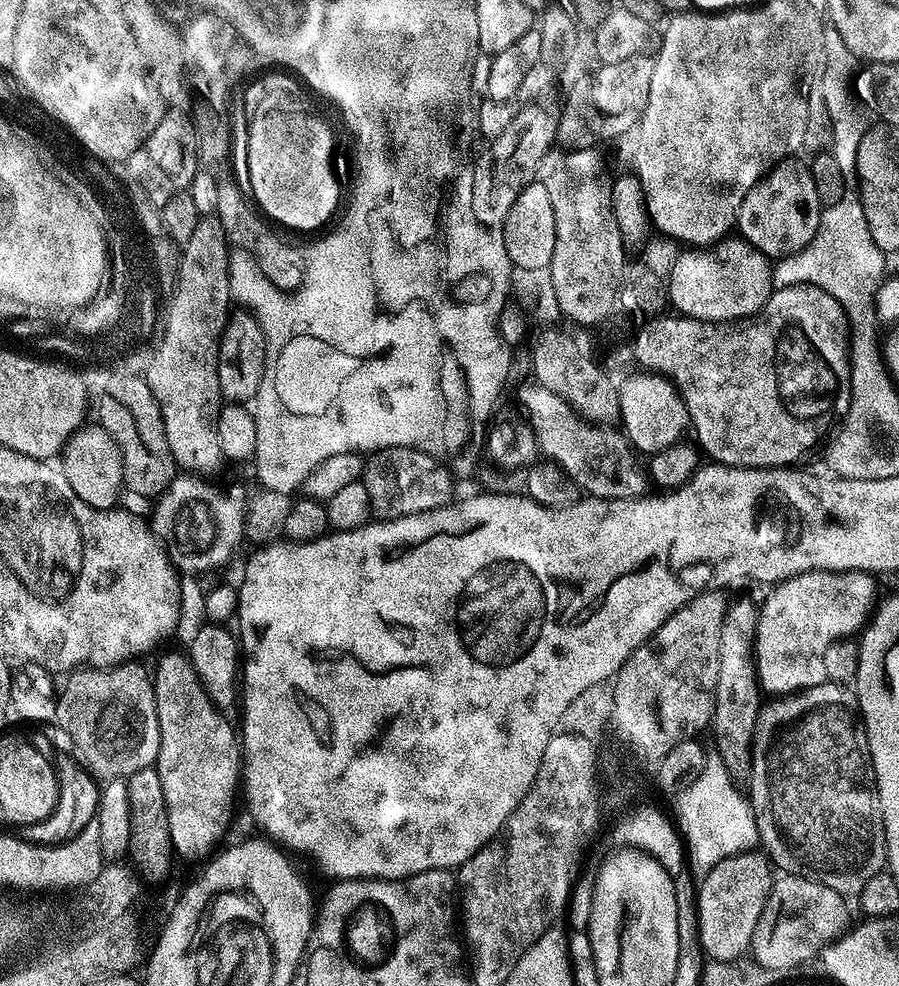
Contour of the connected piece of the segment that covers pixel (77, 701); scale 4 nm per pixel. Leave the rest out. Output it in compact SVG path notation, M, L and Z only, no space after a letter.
M140 662L113 664L107 668L84 666L79 670L73 671L65 680L68 681L62 684L56 697L56 718L54 724L55 727L60 727L61 730L68 735L68 740L72 743L73 748L71 748L71 751L74 753L76 759L96 777L97 781L107 782L110 780L123 780L132 776L138 770L150 768L155 765L156 759L158 758L158 750L160 749L160 731L158 730L158 710L156 709L156 686L149 669L147 672L147 670L140 665Z

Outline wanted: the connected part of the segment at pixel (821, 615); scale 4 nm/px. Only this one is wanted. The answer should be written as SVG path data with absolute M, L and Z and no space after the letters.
M803 572L775 585L764 604L762 600L759 605L756 618L754 665L759 687L765 693L773 692L784 698L825 683L827 674L823 658L826 648L835 640L859 633L877 603L876 584L872 580L875 579L866 572Z

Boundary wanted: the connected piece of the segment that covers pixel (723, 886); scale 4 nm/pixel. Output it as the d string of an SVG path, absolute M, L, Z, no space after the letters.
M747 850L735 853L733 856L728 856L722 862L718 862L718 866L714 866L705 874L698 884L698 909L699 909L699 934L700 945L703 948L703 955L707 957L709 961L713 960L734 960L743 957L745 953L752 947L752 935L754 930L758 926L758 918L762 918L762 910L766 906L766 898L770 894L772 889L772 882L774 879L774 868L770 863L767 855L761 854L756 850Z

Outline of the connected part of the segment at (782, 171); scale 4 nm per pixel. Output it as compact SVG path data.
M800 158L780 160L746 194L736 215L735 227L739 235L757 251L769 258L795 256L814 238L822 205L814 187L811 167Z

